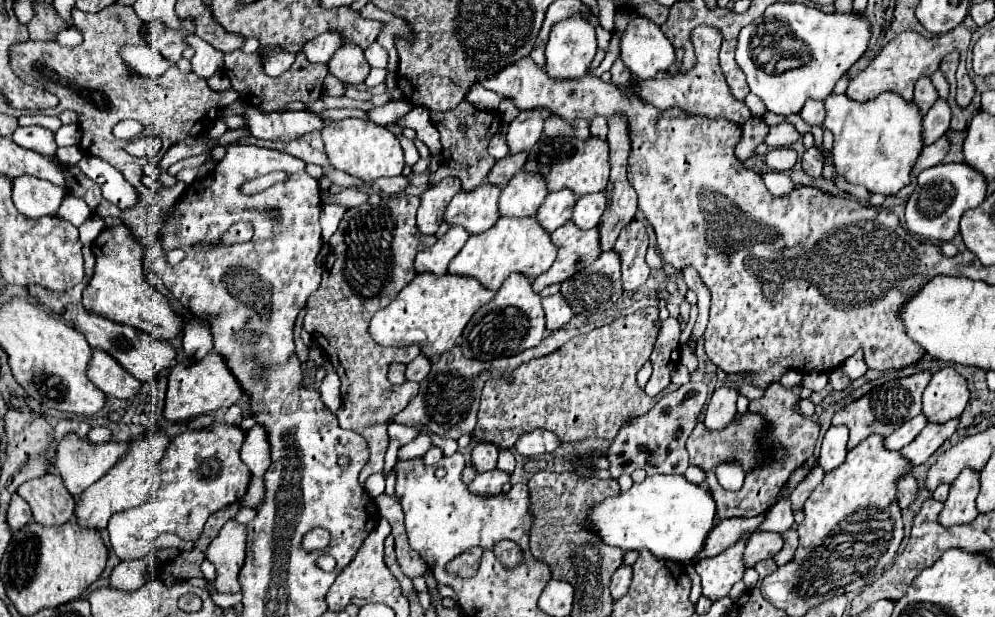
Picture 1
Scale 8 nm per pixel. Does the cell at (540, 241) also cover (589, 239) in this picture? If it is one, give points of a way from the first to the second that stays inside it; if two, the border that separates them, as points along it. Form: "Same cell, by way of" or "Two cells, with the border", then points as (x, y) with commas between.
Two cells, with the border (532, 280), (547, 272), (554, 263), (554, 260), (556, 260), (557, 250), (553, 240), (550, 240), (550, 234)

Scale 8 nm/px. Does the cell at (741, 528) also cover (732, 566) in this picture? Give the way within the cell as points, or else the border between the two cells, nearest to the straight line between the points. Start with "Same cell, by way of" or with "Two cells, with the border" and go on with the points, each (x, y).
Two cells, with the border (694, 564), (704, 558), (711, 558), (721, 554), (724, 550), (731, 548), (742, 539)

